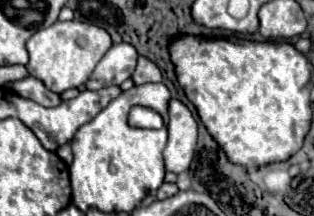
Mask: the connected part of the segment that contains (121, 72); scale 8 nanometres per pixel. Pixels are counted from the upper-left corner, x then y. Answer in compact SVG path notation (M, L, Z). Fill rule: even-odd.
M130 43L112 45L110 51L96 65L88 81L88 87L98 89L104 85L120 85L132 75L136 67L136 59L138 59L138 53Z

